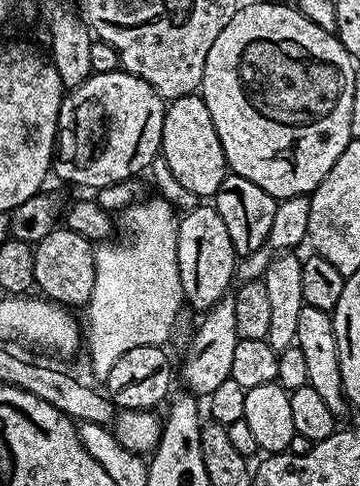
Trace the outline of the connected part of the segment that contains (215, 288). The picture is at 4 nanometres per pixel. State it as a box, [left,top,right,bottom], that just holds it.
[177,205,238,312]

